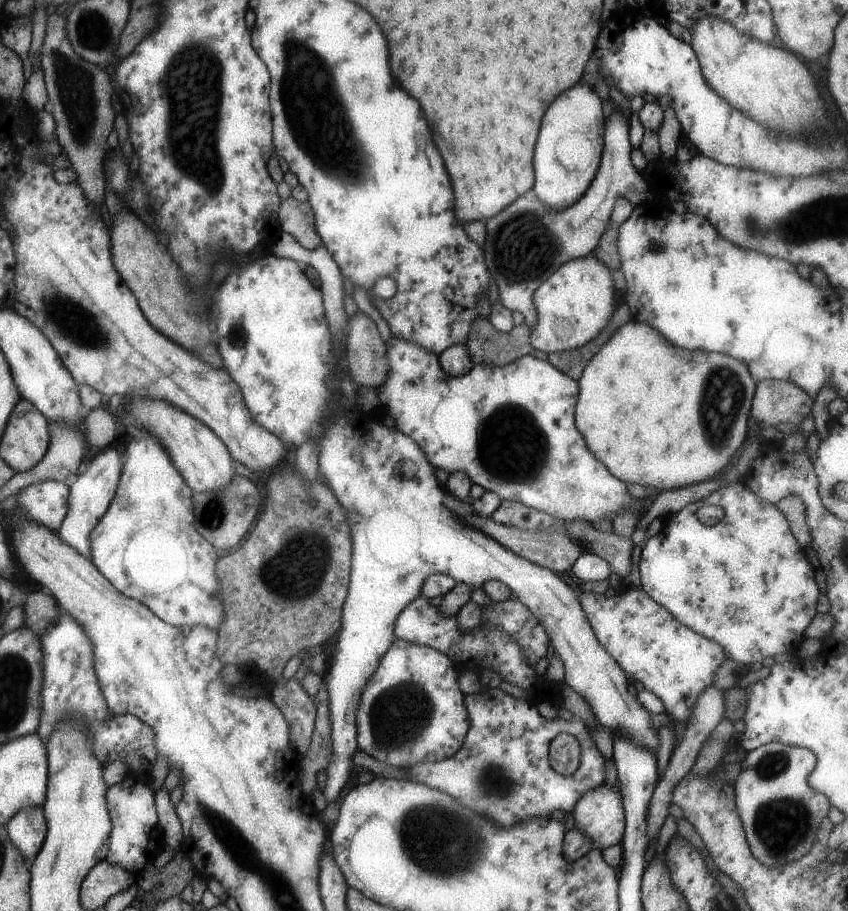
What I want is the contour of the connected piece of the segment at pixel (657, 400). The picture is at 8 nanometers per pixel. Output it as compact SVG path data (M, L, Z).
M627 322L586 366L577 380L574 423L589 452L624 483L661 492L709 480L725 468L745 440L756 382L746 364L737 359L721 353L673 348L659 340L653 328Z

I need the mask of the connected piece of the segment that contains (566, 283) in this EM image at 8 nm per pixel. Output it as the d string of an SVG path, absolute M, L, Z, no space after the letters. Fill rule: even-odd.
M591 254L568 260L534 289L532 303L537 313L536 323L530 328L532 348L547 354L581 348L585 342L589 342L593 336L597 336L597 332L601 332L601 328L609 322L609 318L615 310L611 271Z

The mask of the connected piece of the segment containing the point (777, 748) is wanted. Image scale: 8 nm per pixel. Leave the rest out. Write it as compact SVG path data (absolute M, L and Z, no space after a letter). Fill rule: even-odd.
M777 741L747 751L740 764L740 773L732 784L734 809L742 822L751 854L765 868L782 867L799 860L821 837L820 822L827 818L830 802L823 793L817 791L817 786L812 782L815 765L816 756L808 748L784 745Z

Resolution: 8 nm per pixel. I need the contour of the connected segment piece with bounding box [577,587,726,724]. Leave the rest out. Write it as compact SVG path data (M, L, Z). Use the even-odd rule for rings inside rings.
M642 587L622 588L620 592L608 598L603 594L581 592L577 592L577 596L585 618L589 621L599 644L629 676L629 680L641 682L644 688L660 699L665 714L669 714L673 720L687 724L691 718L691 708L695 704L695 699L702 690L714 683L717 667L726 659L721 645L693 632L692 628L675 620L673 615L657 604Z

